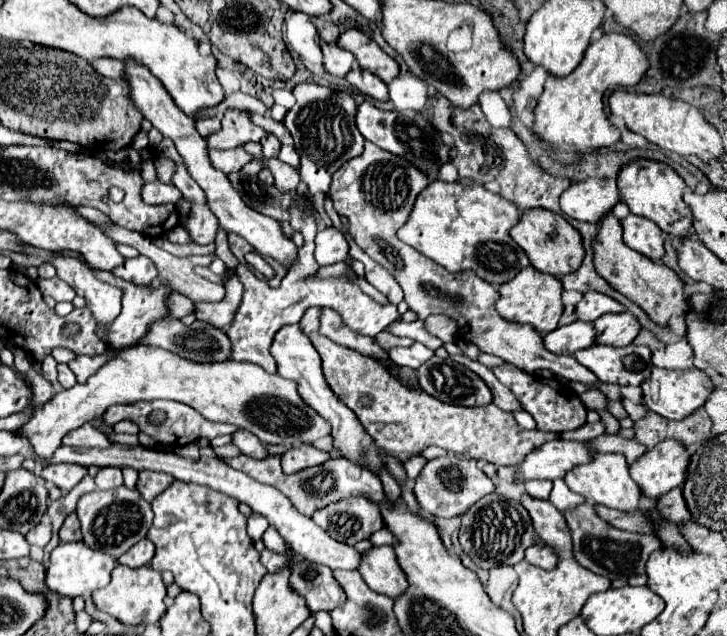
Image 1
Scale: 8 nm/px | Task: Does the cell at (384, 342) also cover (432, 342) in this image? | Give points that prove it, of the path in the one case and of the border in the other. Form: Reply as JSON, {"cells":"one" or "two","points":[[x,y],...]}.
{"cells":"two","points":[[385,330],[396,337],[410,338],[411,340],[414,340],[414,343]]}

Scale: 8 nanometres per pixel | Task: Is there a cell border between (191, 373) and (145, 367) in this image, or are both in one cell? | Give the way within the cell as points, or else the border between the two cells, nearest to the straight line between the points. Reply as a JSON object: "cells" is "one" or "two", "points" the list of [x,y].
{"cells":"one","points":[[168,373]]}

